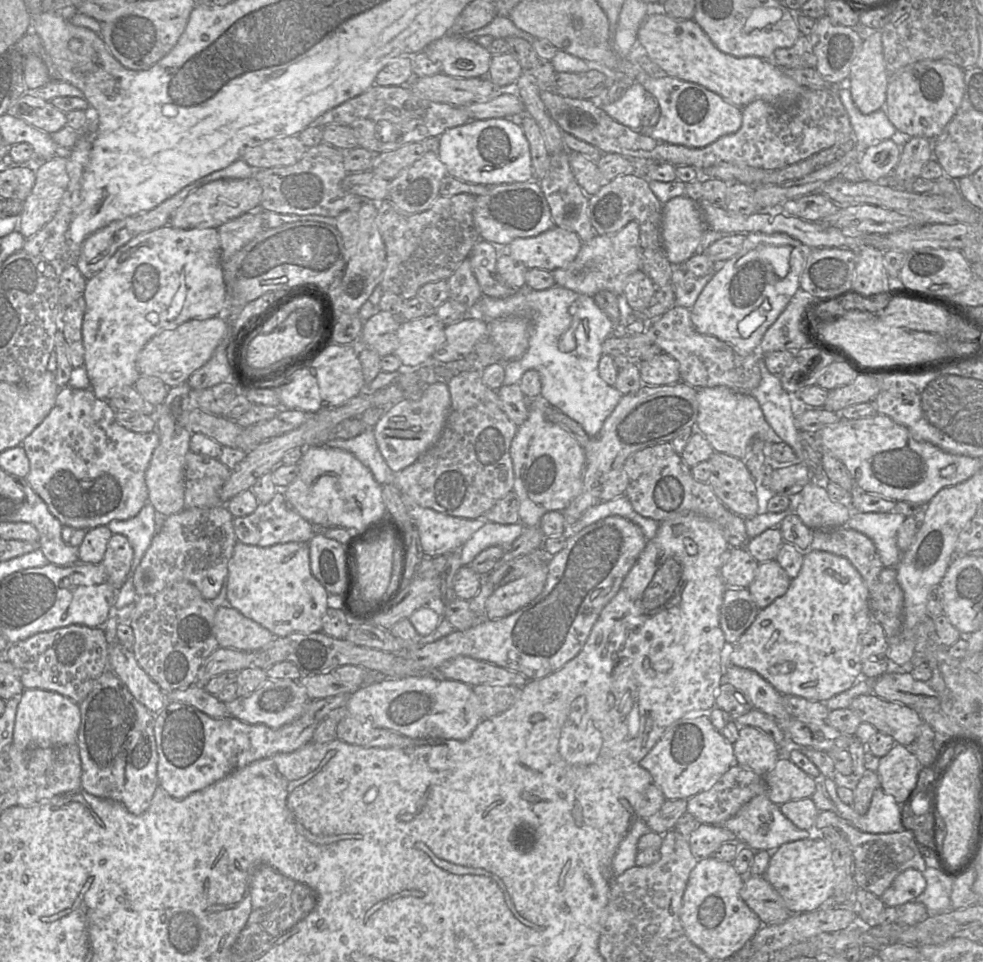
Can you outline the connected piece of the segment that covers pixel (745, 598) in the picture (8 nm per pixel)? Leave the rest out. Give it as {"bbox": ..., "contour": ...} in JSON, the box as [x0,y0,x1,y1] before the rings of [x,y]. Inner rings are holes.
{"bbox":[719,588,759,644],"contour":[[[727,588],[719,613],[725,641],[735,644],[754,622],[759,611],[747,588]]]}

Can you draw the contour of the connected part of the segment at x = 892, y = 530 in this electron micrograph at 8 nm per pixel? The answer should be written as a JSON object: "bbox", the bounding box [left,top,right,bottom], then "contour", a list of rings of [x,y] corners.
{"bbox":[846,511,906,568],"contour":[[[853,511],[846,527],[856,530],[872,540],[885,568],[896,567],[901,559],[897,546],[897,533],[906,517],[895,511],[863,513]]]}

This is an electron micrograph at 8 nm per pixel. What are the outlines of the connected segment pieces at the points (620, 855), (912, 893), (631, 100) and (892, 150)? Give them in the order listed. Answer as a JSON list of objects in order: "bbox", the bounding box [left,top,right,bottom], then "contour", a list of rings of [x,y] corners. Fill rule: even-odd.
[{"bbox":[612,820,651,876],"contour":[[[636,820],[623,837],[612,859],[613,875],[618,876],[627,869],[636,866],[635,858],[638,853],[637,843],[639,838],[651,831],[645,820]]]},{"bbox":[880,868,926,907],"contour":[[[914,868],[901,872],[891,885],[880,896],[889,907],[898,907],[909,901],[914,901],[926,888],[926,880],[922,873]]]},{"bbox":[600,82,646,132],"contour":[[[634,82],[620,99],[612,103],[600,104],[600,106],[617,122],[640,132],[640,129],[645,127],[641,124],[641,113],[646,95],[645,88],[640,83]]]},{"bbox":[858,139,901,182],"contour":[[[892,139],[869,146],[858,161],[864,179],[878,182],[890,176],[899,161],[901,150]]]}]

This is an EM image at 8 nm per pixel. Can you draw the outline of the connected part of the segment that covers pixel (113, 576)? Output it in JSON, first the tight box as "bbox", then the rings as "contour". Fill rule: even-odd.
{"bbox":[101,534,133,592],"contour":[[[112,534],[101,564],[104,566],[109,582],[116,592],[125,583],[132,561],[133,549],[127,537],[121,534]]]}

